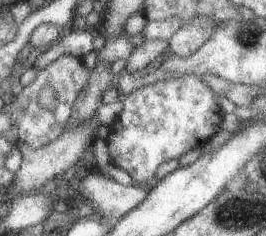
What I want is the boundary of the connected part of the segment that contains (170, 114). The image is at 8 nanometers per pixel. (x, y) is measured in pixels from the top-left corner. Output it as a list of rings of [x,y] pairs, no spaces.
[[[182,75],[137,88],[122,98],[122,108],[108,124],[104,139],[111,164],[142,185],[167,160],[203,145],[220,129],[216,94],[196,75]]]

